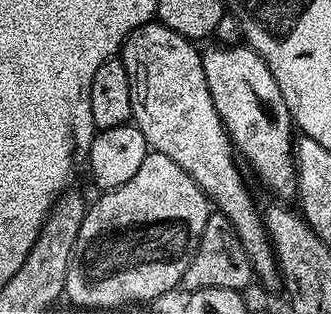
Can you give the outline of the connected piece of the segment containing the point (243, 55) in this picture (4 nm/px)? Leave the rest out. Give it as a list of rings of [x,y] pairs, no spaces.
[[[244,43],[209,44],[204,46],[201,54],[203,75],[207,75],[211,103],[215,103],[215,111],[229,133],[234,150],[249,160],[258,179],[277,196],[274,198],[296,198],[295,126],[287,103],[283,103],[283,91],[279,91],[279,83],[275,83],[275,75],[271,75],[267,63],[263,63],[258,53]]]

